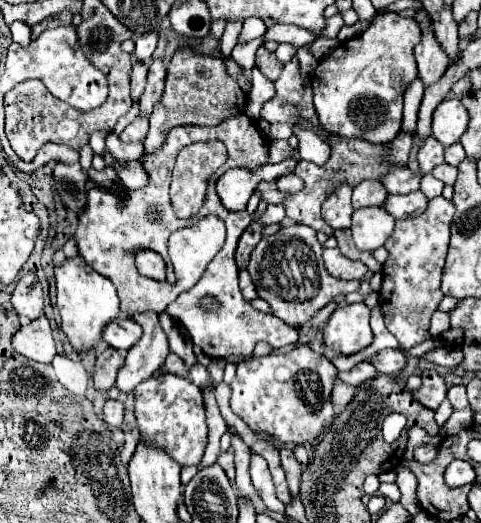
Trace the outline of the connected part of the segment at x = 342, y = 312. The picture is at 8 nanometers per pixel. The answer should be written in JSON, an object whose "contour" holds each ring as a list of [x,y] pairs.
{"contour":[[[364,303],[338,307],[324,325],[326,347],[342,355],[352,355],[366,349],[372,343],[372,329],[368,319],[370,309]]]}

